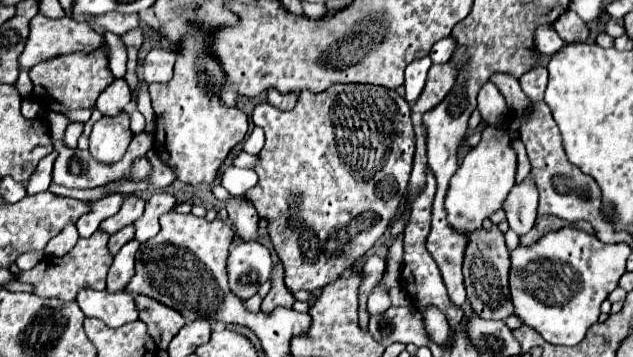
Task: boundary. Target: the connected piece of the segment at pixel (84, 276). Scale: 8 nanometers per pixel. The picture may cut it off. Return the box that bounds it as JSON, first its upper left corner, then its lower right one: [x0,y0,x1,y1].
[18,231,112,301]

